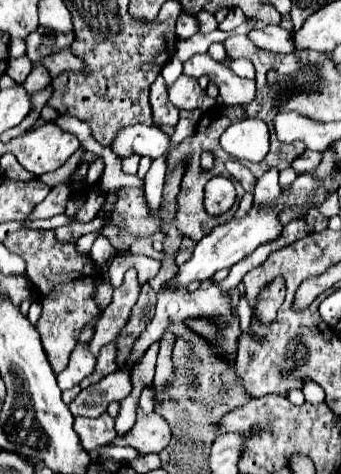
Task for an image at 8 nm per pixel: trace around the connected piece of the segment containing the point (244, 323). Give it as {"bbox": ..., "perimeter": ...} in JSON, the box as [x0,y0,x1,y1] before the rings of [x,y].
{"bbox":[236,282,252,334],"perimeter":[[[241,282],[237,288],[240,292],[240,300],[236,312],[240,320],[241,332],[242,334],[249,333],[249,326],[252,316],[251,306],[245,297],[245,286],[243,282]]]}

